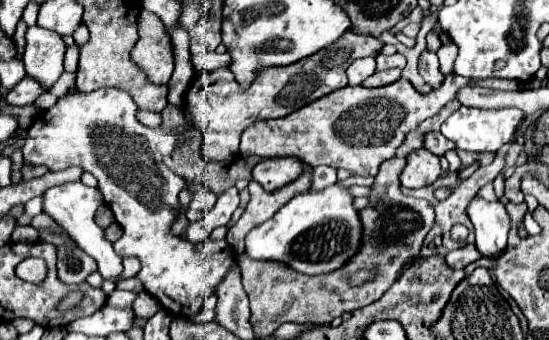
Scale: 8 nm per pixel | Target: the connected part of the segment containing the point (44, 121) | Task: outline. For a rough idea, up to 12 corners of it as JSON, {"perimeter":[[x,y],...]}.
{"perimeter":[[125,90],[69,92],[23,158],[91,172],[139,258],[137,280],[193,318],[235,252],[171,236],[183,138]]}

